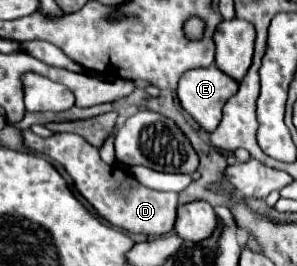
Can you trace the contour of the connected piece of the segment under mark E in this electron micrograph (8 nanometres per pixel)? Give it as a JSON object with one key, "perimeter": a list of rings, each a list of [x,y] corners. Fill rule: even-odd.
{"perimeter":[[[217,65],[183,73],[177,87],[177,97],[183,109],[205,129],[213,131],[221,123],[221,109],[239,89],[239,83],[225,77]]]}

